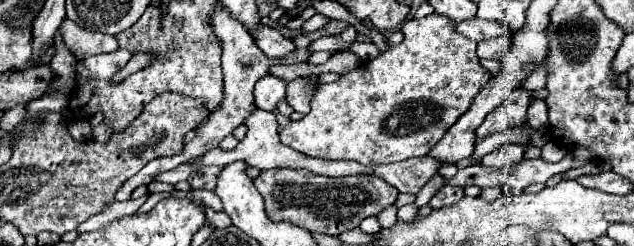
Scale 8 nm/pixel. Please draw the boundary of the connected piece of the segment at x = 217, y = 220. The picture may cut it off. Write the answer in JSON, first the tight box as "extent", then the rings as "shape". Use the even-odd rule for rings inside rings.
{"extent":[196,202,232,229],"shape":[[[196,202],[204,208],[207,221],[212,223],[216,229],[225,229],[232,225],[230,217],[228,217],[224,211],[215,212],[211,207],[205,205],[203,202]]]}

